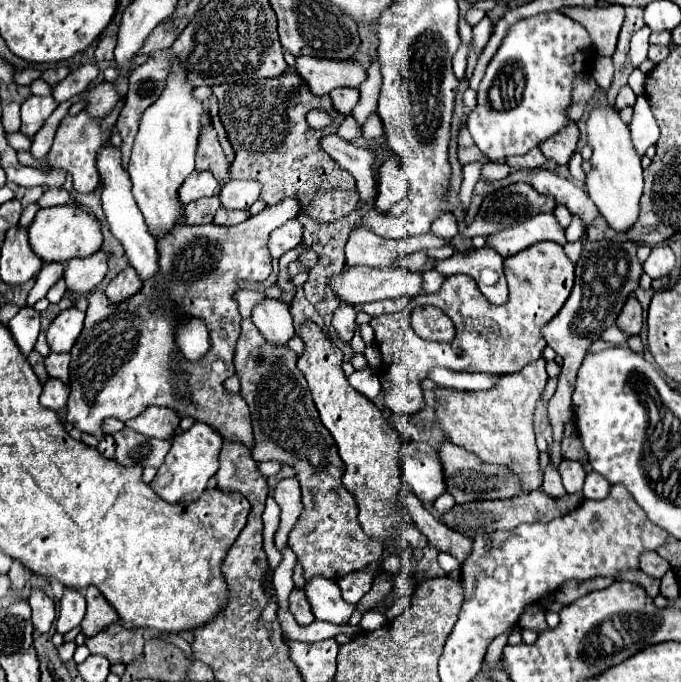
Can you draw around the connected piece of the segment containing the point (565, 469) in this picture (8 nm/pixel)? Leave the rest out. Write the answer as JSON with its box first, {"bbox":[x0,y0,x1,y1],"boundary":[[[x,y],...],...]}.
{"bbox":[560,458,586,494],"boundary":[[[564,458],[560,462],[560,474],[562,474],[562,484],[564,484],[566,492],[574,494],[574,492],[582,490],[586,472],[584,472],[584,466],[578,460],[566,460]]]}

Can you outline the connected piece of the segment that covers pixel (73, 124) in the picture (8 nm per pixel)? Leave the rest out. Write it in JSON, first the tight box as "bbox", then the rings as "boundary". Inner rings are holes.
{"bbox":[46,102,122,194],"boundary":[[[120,102],[120,106],[118,106],[108,118],[104,118],[104,122],[100,122],[100,124],[94,124],[94,122],[88,118],[88,114],[86,114],[84,110],[82,110],[80,114],[76,114],[76,116],[66,116],[66,118],[60,122],[60,126],[58,126],[58,130],[56,130],[56,134],[54,134],[54,144],[52,144],[52,148],[50,148],[48,156],[46,156],[48,166],[58,166],[58,168],[70,172],[70,174],[74,176],[74,190],[80,192],[80,194],[88,194],[88,192],[92,192],[92,190],[100,184],[100,182],[98,182],[100,178],[98,178],[96,168],[94,168],[96,150],[98,150],[98,148],[102,146],[102,142],[108,140],[108,136],[112,134],[112,128],[114,128],[114,122],[116,122],[116,118],[118,118],[118,114],[120,114],[120,108],[122,108],[122,102]]]}

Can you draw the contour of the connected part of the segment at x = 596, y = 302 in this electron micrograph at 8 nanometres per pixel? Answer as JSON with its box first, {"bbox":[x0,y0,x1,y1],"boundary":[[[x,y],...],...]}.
{"bbox":[542,240,642,462],"boundary":[[[584,240],[584,252],[576,262],[576,282],[566,306],[542,328],[542,338],[546,344],[564,358],[562,372],[558,376],[558,390],[550,398],[548,414],[554,430],[554,442],[550,444],[552,462],[560,462],[560,440],[564,432],[564,422],[572,414],[572,390],[576,382],[576,372],[588,354],[588,346],[596,342],[608,326],[612,326],[626,302],[626,298],[638,288],[642,276],[642,264],[638,260],[636,242],[588,242]]]}

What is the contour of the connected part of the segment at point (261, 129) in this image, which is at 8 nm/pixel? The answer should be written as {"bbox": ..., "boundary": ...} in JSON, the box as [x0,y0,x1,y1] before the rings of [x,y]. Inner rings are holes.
{"bbox":[212,70,358,222],"boundary":[[[286,70],[278,78],[218,84],[212,86],[212,94],[218,100],[220,120],[236,156],[228,170],[232,180],[260,182],[260,200],[266,206],[296,196],[300,202],[300,214],[306,214],[316,222],[336,222],[354,210],[358,194],[352,174],[340,168],[320,146],[320,140],[328,134],[336,134],[338,124],[346,118],[334,110],[330,96],[320,98],[310,94],[306,82],[294,70]],[[314,108],[332,114],[334,124],[324,130],[308,128],[306,114]]]}

